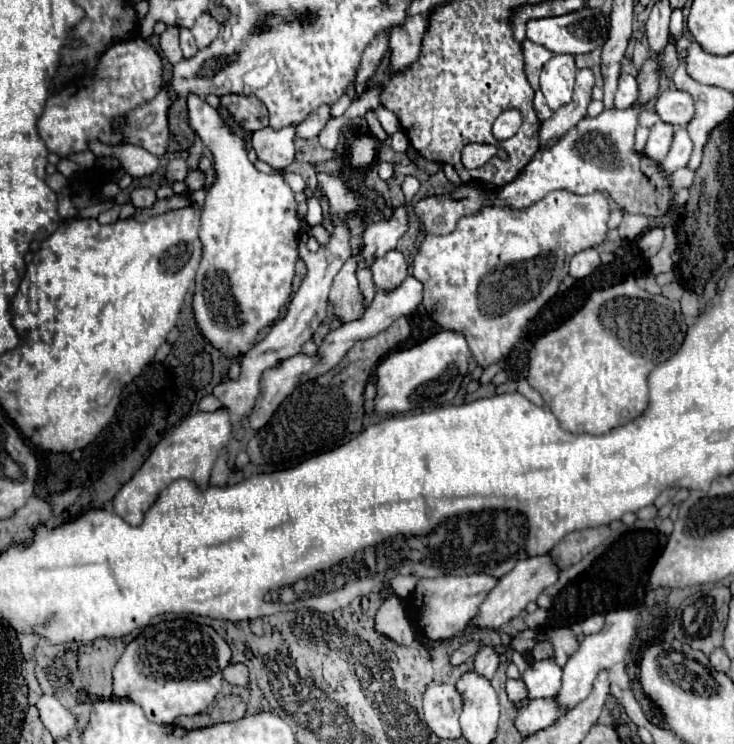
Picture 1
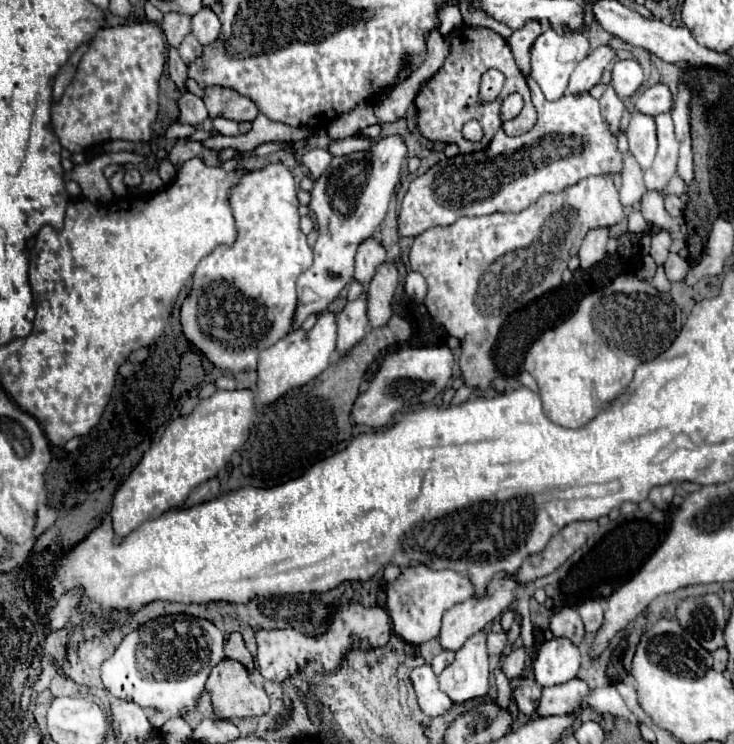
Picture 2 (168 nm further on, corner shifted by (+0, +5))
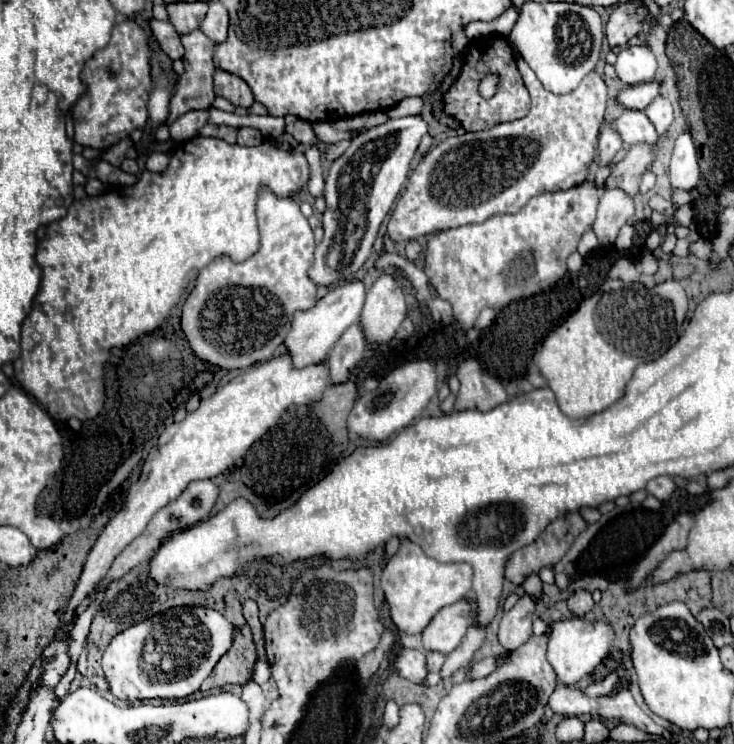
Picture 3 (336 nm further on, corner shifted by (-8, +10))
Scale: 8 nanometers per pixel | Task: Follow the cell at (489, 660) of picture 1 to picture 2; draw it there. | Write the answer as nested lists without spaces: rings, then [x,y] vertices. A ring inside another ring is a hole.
[[[503,631],[501,633],[489,633],[489,637],[487,637],[489,655],[501,655],[505,643],[507,643],[507,635]]]

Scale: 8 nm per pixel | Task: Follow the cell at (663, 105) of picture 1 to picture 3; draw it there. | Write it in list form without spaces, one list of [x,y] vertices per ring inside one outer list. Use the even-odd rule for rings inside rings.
[[[645,82],[637,86],[627,86],[617,94],[617,104],[627,110],[645,110],[645,106],[659,96],[659,84],[657,82]]]

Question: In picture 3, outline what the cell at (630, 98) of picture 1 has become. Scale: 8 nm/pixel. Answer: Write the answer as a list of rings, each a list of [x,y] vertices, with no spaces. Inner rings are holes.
[[[645,44],[623,46],[619,50],[615,70],[617,70],[617,76],[621,78],[623,84],[635,86],[635,84],[643,84],[643,82],[653,80],[655,70],[657,70],[657,60]]]

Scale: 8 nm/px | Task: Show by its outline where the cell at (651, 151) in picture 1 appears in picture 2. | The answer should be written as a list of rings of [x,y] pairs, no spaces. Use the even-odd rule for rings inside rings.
[[[633,111],[631,123],[627,127],[629,137],[629,151],[635,155],[641,169],[649,169],[655,153],[657,153],[657,127],[653,117],[641,115],[641,111]]]

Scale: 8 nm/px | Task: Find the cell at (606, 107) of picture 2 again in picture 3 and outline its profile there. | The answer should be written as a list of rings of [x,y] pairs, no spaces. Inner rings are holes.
[[[605,124],[605,128],[599,134],[599,144],[597,144],[597,152],[599,152],[599,164],[601,166],[609,166],[613,156],[623,148],[621,136],[613,130],[611,124]]]

